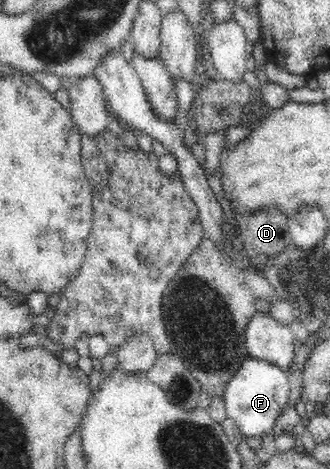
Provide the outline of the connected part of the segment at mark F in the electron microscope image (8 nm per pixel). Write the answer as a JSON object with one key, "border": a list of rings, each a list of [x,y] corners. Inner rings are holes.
{"border":[[[244,358],[237,371],[230,377],[224,391],[226,414],[246,438],[265,435],[272,431],[277,417],[287,405],[290,394],[289,376],[267,360]]]}

